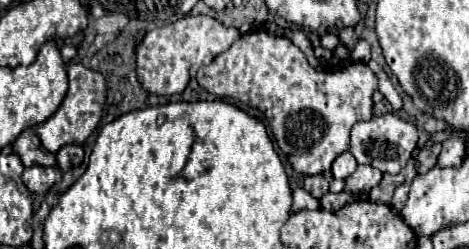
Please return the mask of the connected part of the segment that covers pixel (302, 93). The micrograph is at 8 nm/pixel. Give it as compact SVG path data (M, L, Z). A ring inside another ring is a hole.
M254 29L250 33L244 33L230 49L216 55L210 65L200 67L198 83L208 93L214 93L218 97L232 97L252 105L254 109L260 109L270 123L280 151L288 155L292 167L302 175L318 175L330 171L332 161L348 149L352 125L372 119L372 93L378 89L378 79L366 63L350 61L348 65L338 65L332 69L314 69L306 61L306 55L290 39L270 35L266 29Z

